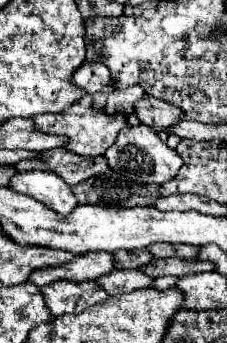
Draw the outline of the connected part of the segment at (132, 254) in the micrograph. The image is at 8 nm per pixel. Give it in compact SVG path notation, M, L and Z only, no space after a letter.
M118 251L114 259L118 261L118 269L138 269L150 263L152 255L148 251Z

